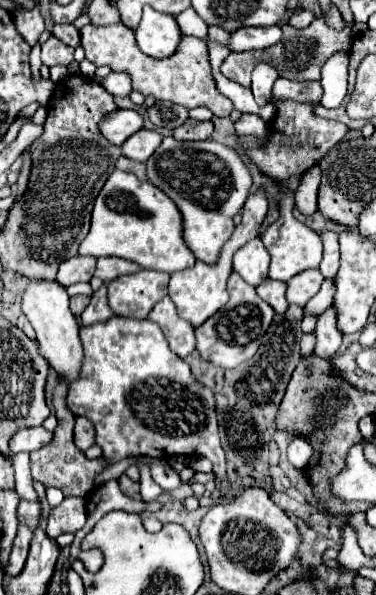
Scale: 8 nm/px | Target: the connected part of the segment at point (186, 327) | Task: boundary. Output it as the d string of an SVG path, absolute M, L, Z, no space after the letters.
M168 296L162 298L152 308L152 312L148 314L148 318L162 328L162 332L164 332L168 344L170 344L170 350L176 356L186 358L194 350L194 346L196 346L194 326L178 316L176 306L174 306L174 302Z

